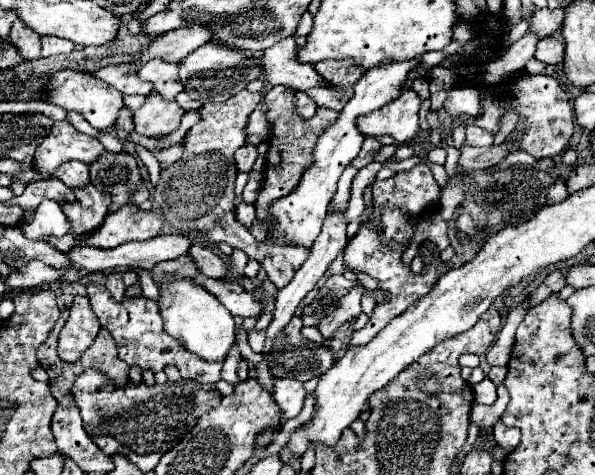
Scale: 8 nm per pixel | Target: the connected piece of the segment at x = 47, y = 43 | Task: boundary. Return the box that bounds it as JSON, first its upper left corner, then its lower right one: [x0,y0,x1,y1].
[42,36,74,56]

